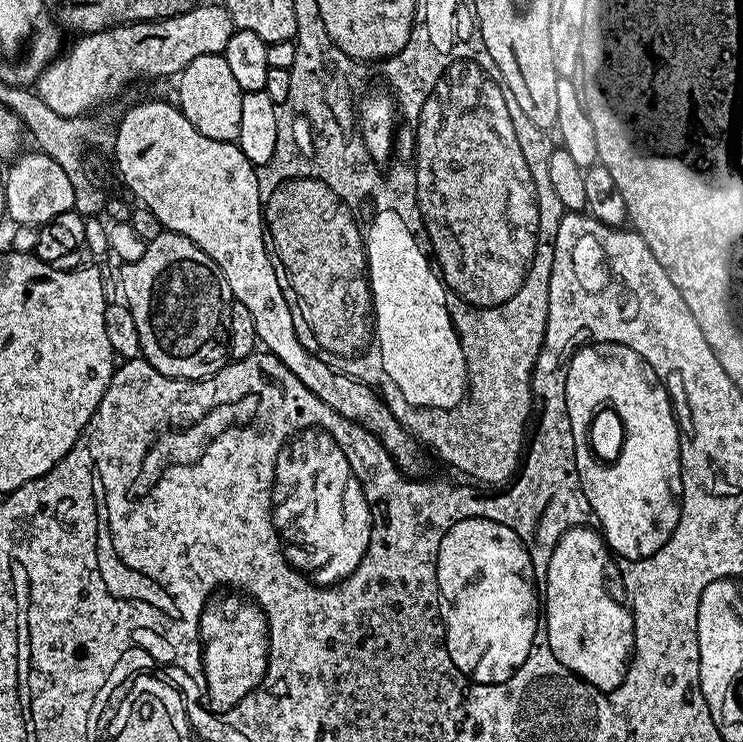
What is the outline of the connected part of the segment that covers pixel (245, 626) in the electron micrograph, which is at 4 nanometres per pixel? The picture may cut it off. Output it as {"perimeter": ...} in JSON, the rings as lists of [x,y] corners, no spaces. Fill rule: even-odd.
{"perimeter":[[[224,596],[220,604],[209,602],[204,606],[203,619],[220,620],[220,632],[224,635],[203,637],[202,640],[206,696],[209,701],[213,700],[213,705],[222,707],[219,708],[222,710],[235,709],[251,692],[260,687],[262,679],[261,669],[252,668],[252,660],[259,656],[261,659],[261,638],[267,637],[268,619],[259,604],[241,596]],[[256,636],[260,636],[260,640]]]}

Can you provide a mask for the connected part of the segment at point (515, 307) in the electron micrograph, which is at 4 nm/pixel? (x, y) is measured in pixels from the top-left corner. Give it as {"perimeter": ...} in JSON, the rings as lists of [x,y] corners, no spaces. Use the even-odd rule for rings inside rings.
{"perimeter":[[[509,94],[507,99],[516,124],[516,137],[528,153],[530,174],[535,177],[536,187],[540,189],[543,232],[539,237],[540,255],[520,296],[498,310],[484,312],[484,316],[472,316],[472,320],[480,320],[477,338],[481,344],[450,346],[447,313],[443,312],[443,292],[435,276],[427,274],[424,258],[415,246],[413,235],[404,229],[399,216],[381,213],[380,220],[376,220],[376,228],[380,228],[380,232],[372,232],[372,236],[376,236],[376,240],[372,240],[372,284],[376,284],[376,312],[380,312],[384,363],[409,400],[417,404],[446,405],[458,398],[460,388],[442,388],[442,392],[436,388],[430,390],[430,384],[438,382],[432,376],[442,370],[442,376],[446,372],[446,378],[452,378],[446,380],[446,386],[462,384],[464,362],[461,355],[464,352],[468,360],[472,360],[472,380],[476,380],[476,384],[472,384],[472,404],[464,408],[464,412],[468,412],[464,428],[468,428],[468,442],[480,440],[480,448],[452,446],[446,453],[454,463],[460,464],[466,475],[473,476],[468,478],[484,486],[507,485],[517,475],[522,463],[526,429],[529,427],[528,415],[531,417],[534,412],[532,371],[544,341],[548,317],[548,291],[554,262],[552,243],[556,240],[560,219],[566,211],[562,202],[558,202],[558,194],[554,194],[554,186],[550,186],[548,163],[553,141],[548,141],[544,137],[547,135],[520,112],[518,102],[514,102],[514,94]]]}

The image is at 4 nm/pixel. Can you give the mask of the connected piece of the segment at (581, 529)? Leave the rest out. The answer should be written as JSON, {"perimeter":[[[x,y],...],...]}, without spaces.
{"perimeter":[[[572,524],[572,532],[568,536],[560,536],[554,544],[556,544],[556,550],[554,550],[554,556],[552,556],[552,564],[550,564],[550,582],[548,582],[548,614],[550,614],[550,640],[552,640],[552,648],[554,652],[558,654],[558,658],[563,662],[566,662],[568,666],[572,666],[574,670],[586,674],[590,680],[594,680],[596,684],[604,686],[604,688],[612,688],[614,684],[620,682],[622,678],[622,668],[624,668],[624,654],[630,646],[630,640],[634,640],[634,634],[632,634],[632,628],[630,628],[630,616],[634,610],[634,606],[630,601],[628,595],[626,595],[629,588],[626,587],[626,578],[620,576],[618,572],[618,560],[616,556],[600,542],[600,532],[604,526],[600,528],[586,528],[582,524]]]}

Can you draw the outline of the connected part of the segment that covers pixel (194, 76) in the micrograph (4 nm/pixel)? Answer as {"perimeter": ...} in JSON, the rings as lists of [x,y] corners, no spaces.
{"perimeter":[[[222,54],[198,56],[179,74],[177,107],[200,134],[215,141],[234,142],[242,122],[244,91]]]}

